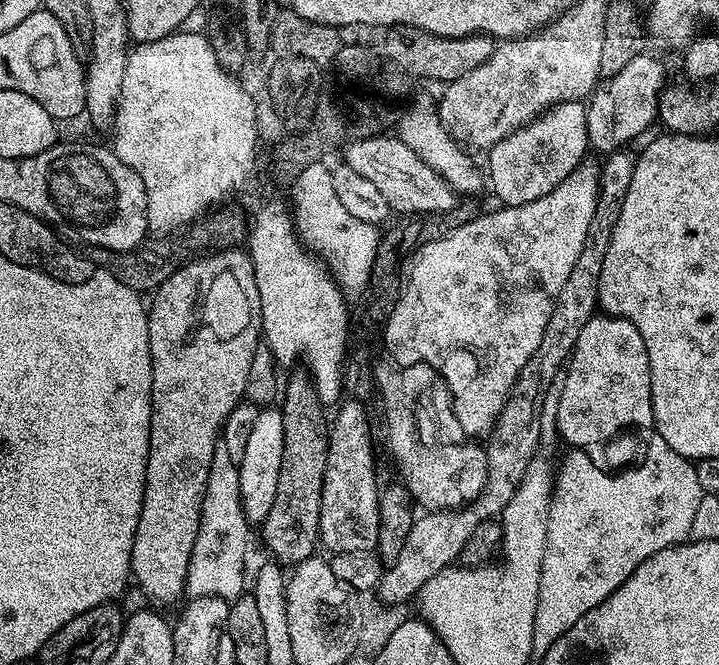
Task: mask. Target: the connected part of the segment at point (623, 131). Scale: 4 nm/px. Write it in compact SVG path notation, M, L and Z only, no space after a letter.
M649 54L633 58L618 74L607 77L592 93L586 104L588 142L603 154L621 151L635 136L640 136L657 123L660 93L666 87L664 68Z

